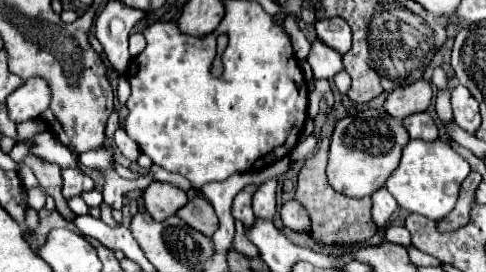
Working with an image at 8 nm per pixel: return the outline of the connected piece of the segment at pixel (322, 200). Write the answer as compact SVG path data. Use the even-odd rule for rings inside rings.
M322 138L318 142L318 150L314 156L310 156L304 166L300 168L298 182L296 182L296 194L294 200L298 200L310 214L312 218L312 236L318 246L354 246L354 244L364 244L368 238L376 234L376 224L372 220L372 198L348 198L336 192L326 178L326 162L328 162L328 148L330 148L330 138Z

